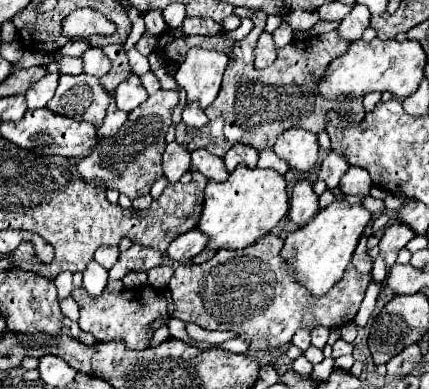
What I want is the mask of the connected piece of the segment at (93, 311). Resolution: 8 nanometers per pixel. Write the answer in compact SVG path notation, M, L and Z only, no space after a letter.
M81 286L81 288L75 288L71 296L77 300L81 308L81 318L79 318L81 330L91 332L99 342L123 340L125 346L131 350L147 348L151 340L151 334L147 334L149 322L153 322L157 316L167 316L167 304L163 294L159 294L151 286L145 286L139 290L125 290L125 292L105 290L99 298L89 298L87 290Z

